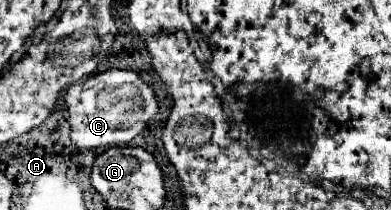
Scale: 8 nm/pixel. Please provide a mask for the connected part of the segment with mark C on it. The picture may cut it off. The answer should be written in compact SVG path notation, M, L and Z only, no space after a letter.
M110 69L90 75L86 81L72 85L66 91L64 101L72 127L70 139L76 147L84 149L126 145L146 127L148 119L158 113L154 91L140 79L138 73L124 69Z

